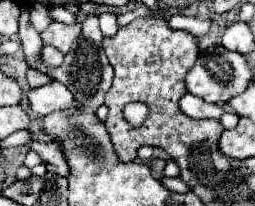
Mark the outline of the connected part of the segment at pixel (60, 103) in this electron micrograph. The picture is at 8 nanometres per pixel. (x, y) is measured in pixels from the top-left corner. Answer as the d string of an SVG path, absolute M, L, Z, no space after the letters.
M53 81L49 85L43 85L39 89L31 89L27 93L29 105L39 115L49 115L55 111L65 111L67 107L73 107L75 111L83 111L83 105L75 99L75 95L59 81Z

